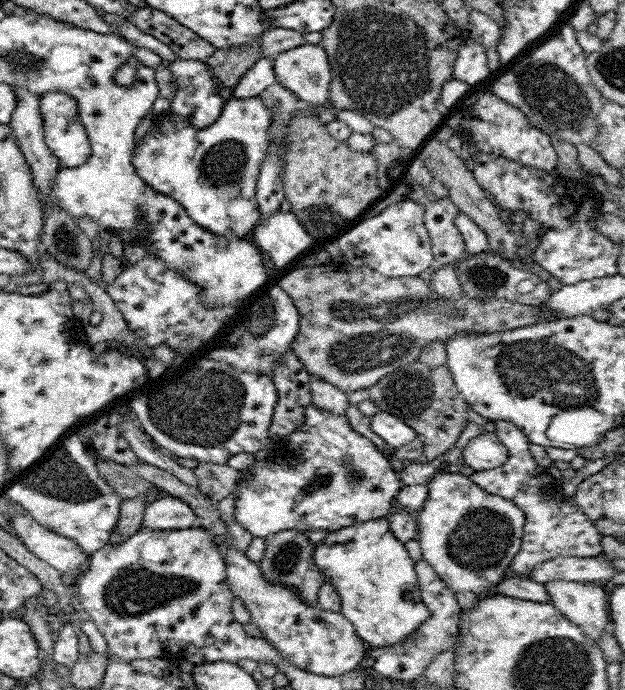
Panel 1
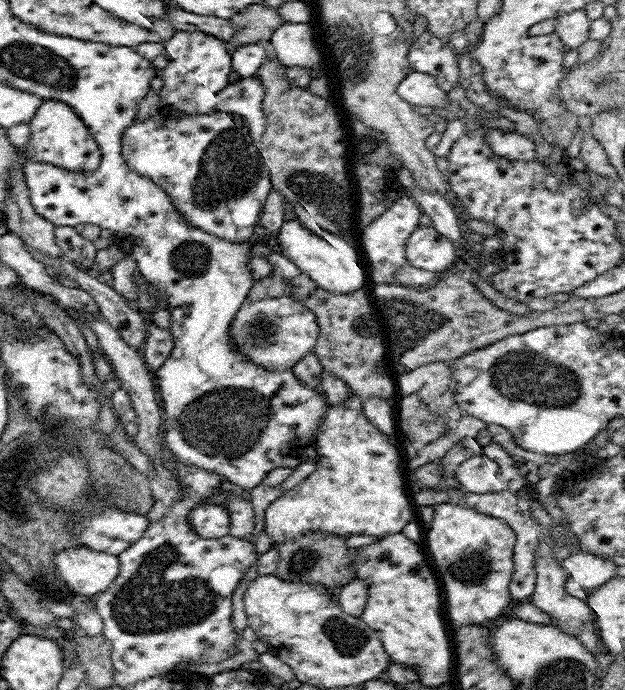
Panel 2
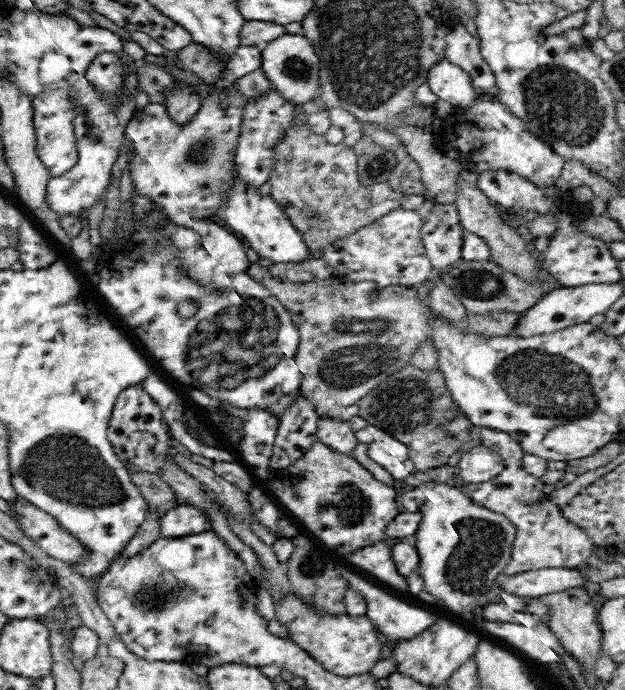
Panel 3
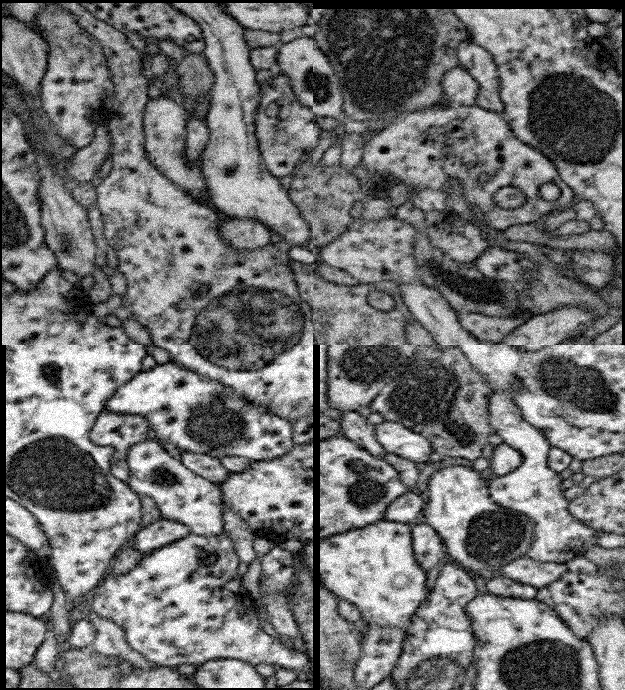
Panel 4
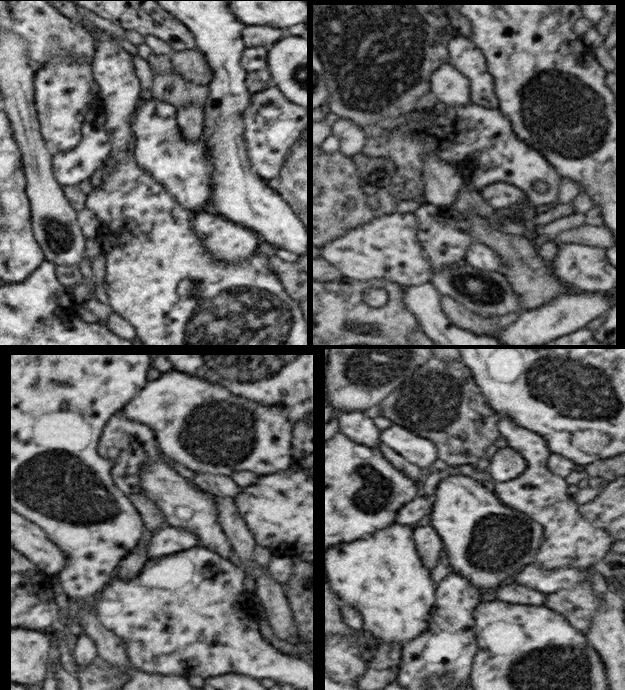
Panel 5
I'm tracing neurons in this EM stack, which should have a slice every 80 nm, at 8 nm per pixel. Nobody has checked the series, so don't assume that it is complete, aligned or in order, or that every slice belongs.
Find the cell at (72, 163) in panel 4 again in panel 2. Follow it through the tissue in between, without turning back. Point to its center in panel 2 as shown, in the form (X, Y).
(223, 413)

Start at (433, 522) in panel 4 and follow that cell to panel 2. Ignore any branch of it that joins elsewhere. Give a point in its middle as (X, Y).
(463, 563)

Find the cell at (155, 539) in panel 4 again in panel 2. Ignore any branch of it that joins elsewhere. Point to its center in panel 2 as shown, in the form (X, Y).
(211, 521)

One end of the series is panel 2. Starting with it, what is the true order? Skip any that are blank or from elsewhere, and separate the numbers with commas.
2, 1, 3, 5, 4

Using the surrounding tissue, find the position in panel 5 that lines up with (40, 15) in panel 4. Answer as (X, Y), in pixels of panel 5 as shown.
(32, 14)

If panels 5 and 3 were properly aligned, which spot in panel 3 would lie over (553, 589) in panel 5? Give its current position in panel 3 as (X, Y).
(524, 592)

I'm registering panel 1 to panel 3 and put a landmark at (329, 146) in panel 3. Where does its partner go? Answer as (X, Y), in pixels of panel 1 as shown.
(349, 157)

